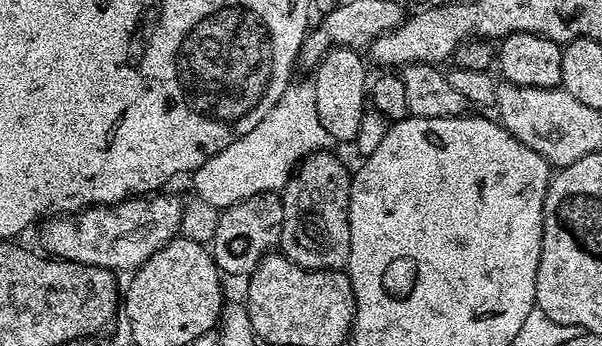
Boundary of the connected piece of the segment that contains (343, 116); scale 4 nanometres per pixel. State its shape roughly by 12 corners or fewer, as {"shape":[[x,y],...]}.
{"shape":[[351,47],[314,68],[319,120],[351,144],[362,125],[370,76]]}

